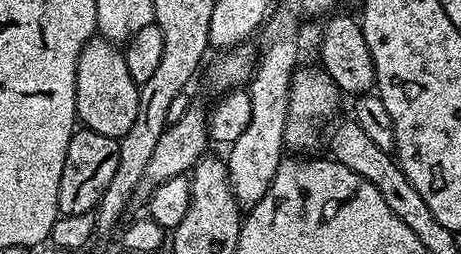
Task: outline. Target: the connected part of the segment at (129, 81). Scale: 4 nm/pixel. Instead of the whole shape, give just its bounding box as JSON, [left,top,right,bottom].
[76,35,139,139]

